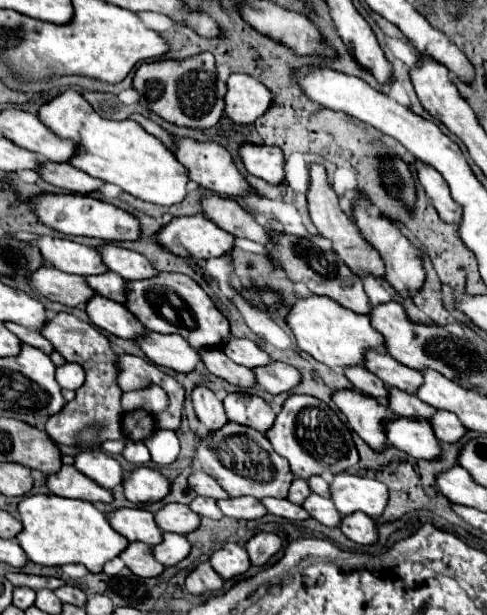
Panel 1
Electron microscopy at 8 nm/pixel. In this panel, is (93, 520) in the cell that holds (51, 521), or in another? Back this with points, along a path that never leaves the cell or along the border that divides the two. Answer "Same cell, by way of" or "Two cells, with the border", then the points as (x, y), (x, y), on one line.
Same cell, by way of (73, 523)

